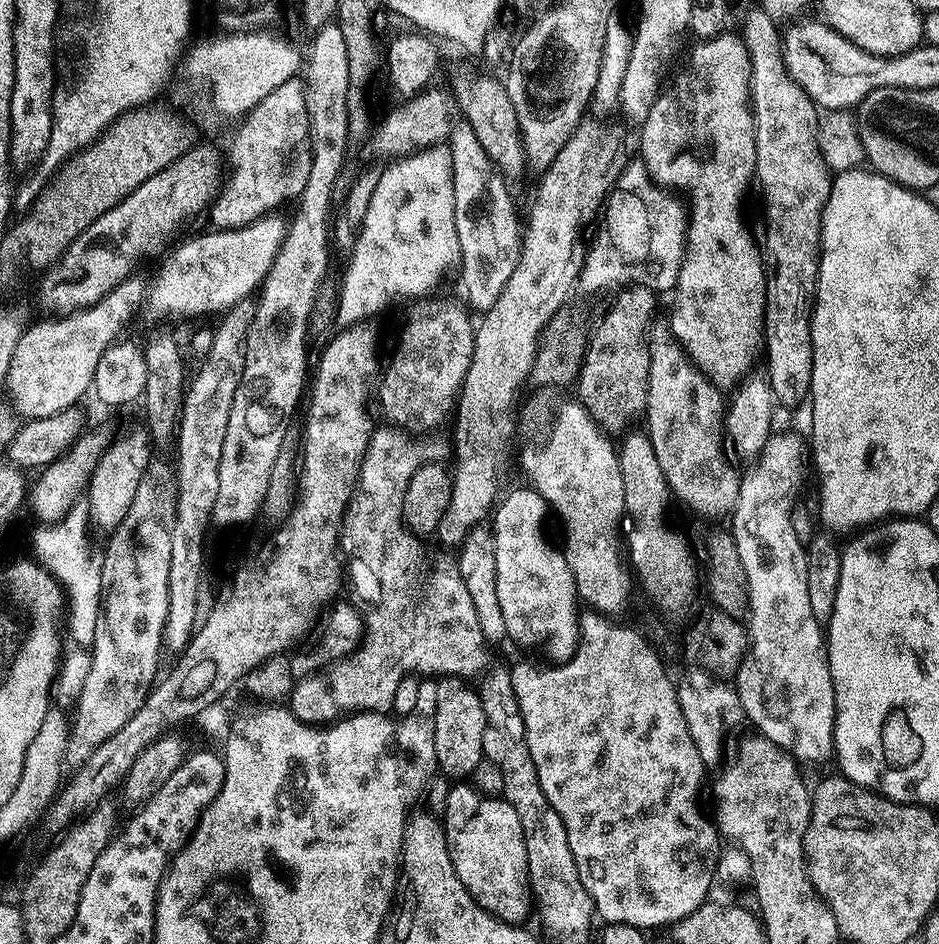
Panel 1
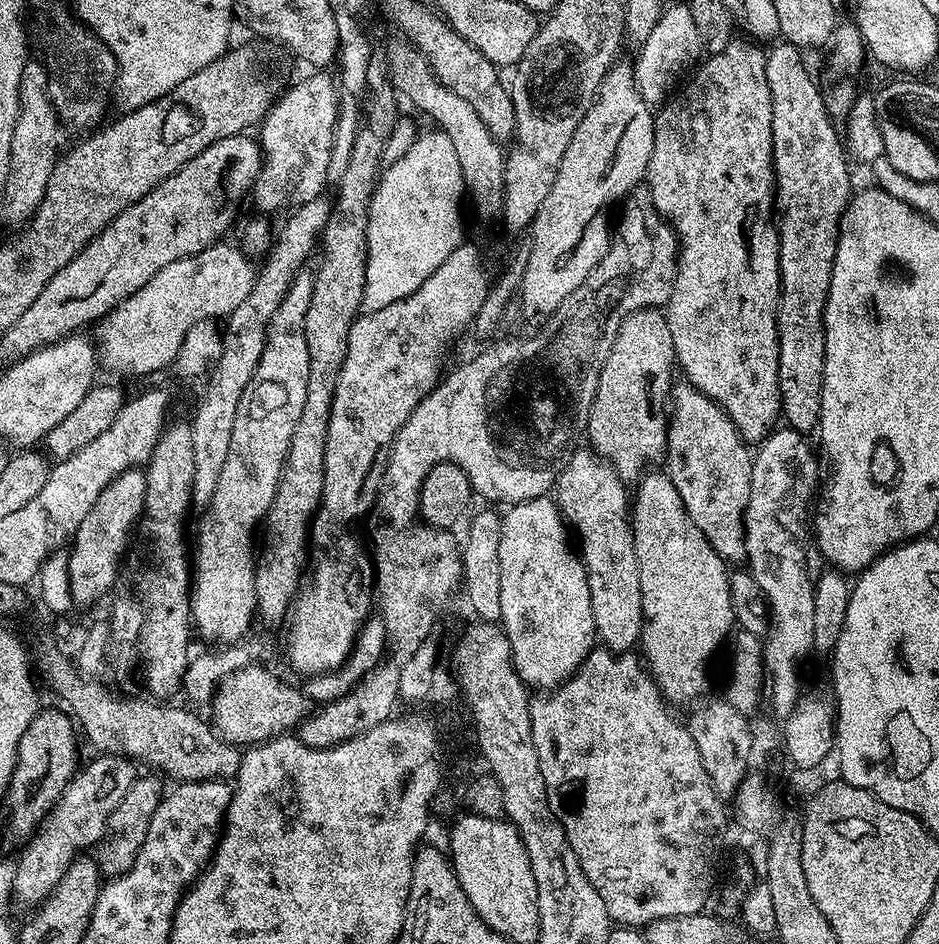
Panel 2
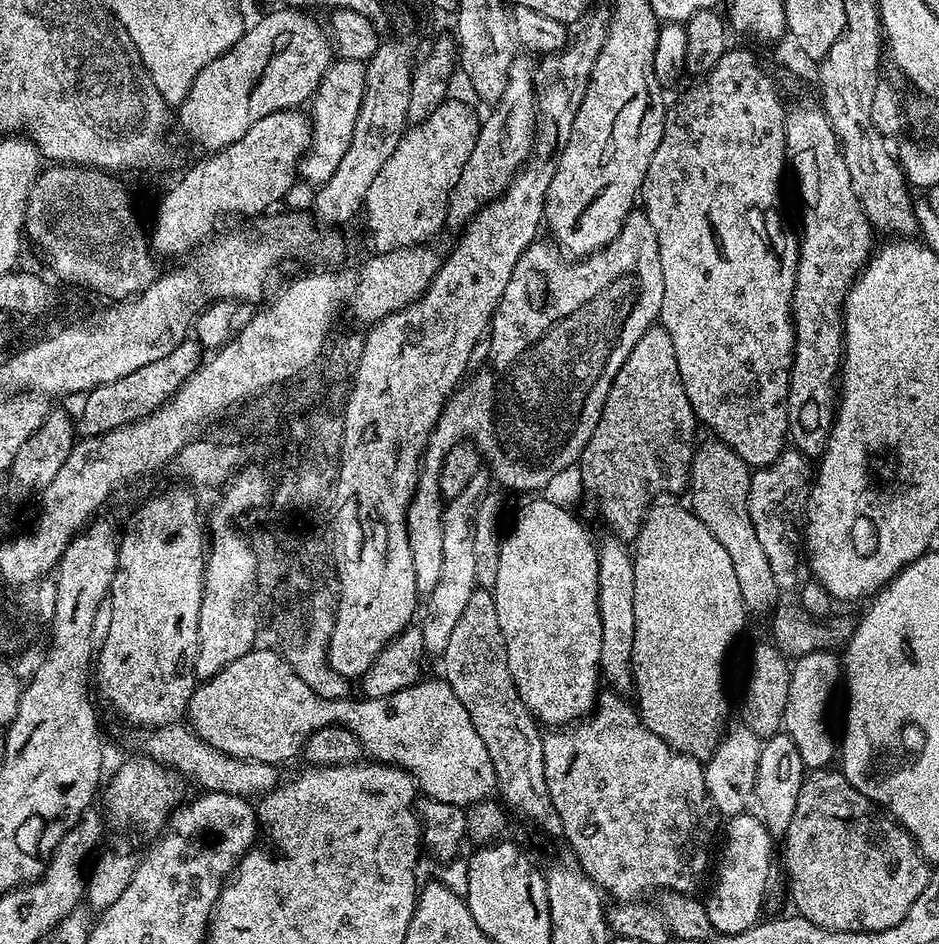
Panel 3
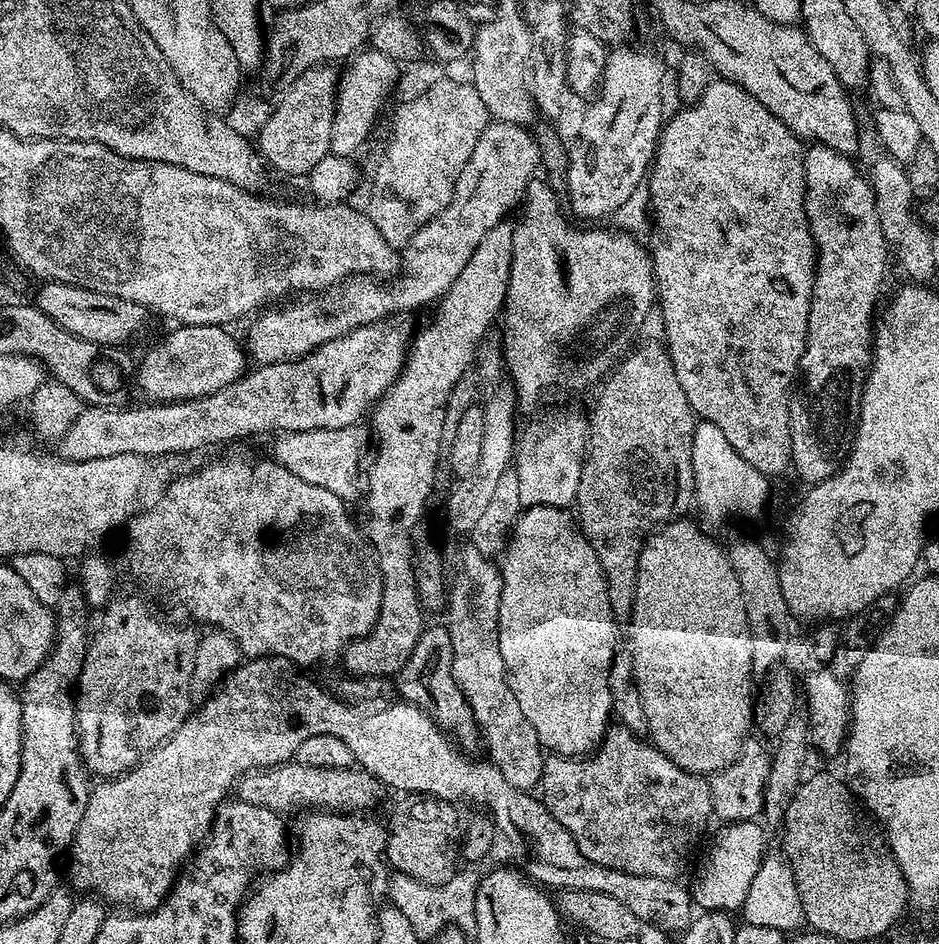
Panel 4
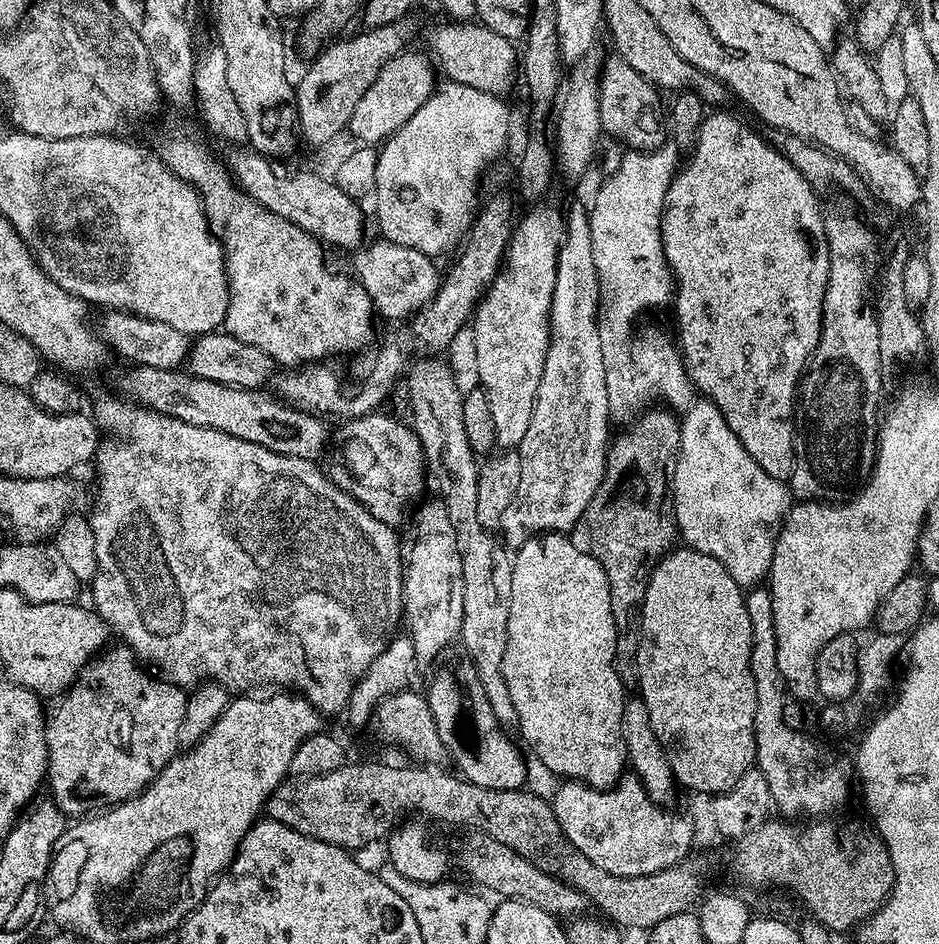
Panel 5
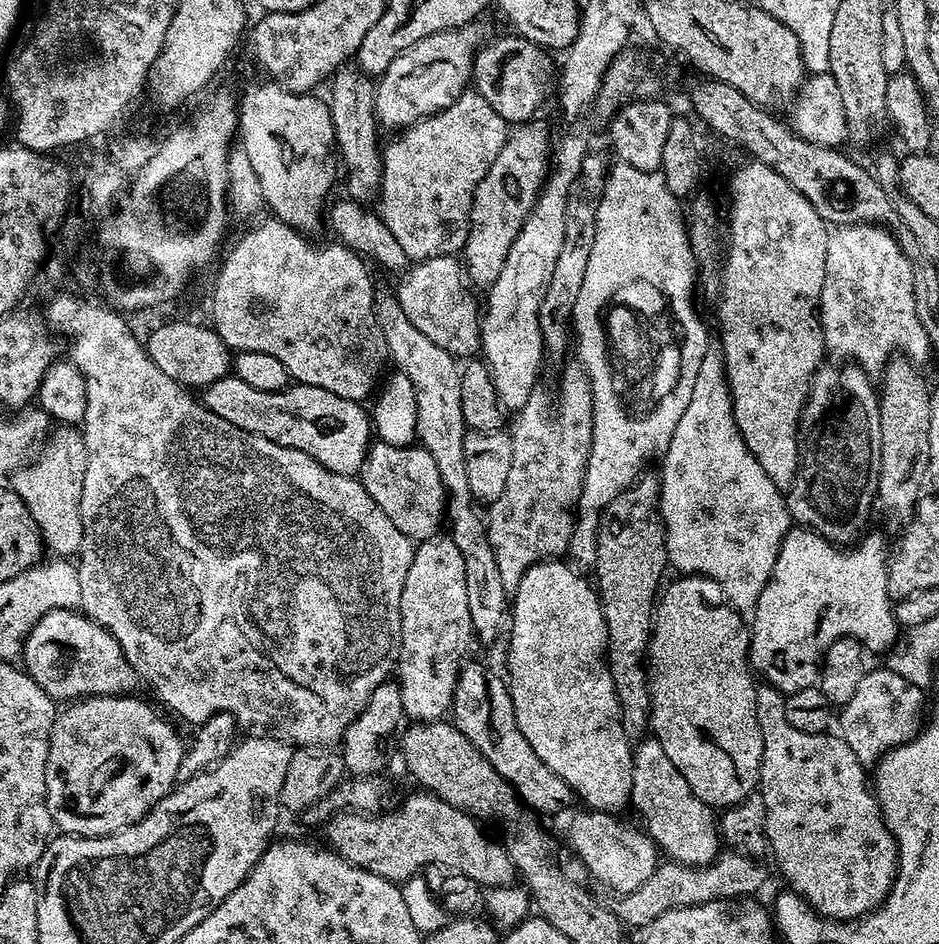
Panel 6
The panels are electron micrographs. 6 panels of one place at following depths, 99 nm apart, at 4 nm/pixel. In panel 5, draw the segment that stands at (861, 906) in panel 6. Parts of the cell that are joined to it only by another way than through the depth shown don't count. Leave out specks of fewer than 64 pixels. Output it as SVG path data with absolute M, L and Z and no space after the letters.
M756 586L745 595L746 614L750 614L752 649L750 674L756 680L756 709L754 738L756 739L755 767L770 782L772 803L777 813L788 818L824 818L844 804L848 787L853 787L854 772L836 752L823 748L816 740L803 736L800 728L791 728L783 718L785 685L780 678L774 634L774 606L767 587Z

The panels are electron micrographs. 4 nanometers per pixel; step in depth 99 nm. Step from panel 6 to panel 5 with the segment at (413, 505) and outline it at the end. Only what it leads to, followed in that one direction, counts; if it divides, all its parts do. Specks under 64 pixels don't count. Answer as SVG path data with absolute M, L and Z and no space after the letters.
M382 410L360 416L357 420L344 420L341 428L334 432L334 439L326 452L326 475L333 484L343 488L345 492L368 511L374 518L393 526L399 525L400 515L404 512L408 500L412 500L426 488L426 465L424 451L420 440L407 423L386 416Z

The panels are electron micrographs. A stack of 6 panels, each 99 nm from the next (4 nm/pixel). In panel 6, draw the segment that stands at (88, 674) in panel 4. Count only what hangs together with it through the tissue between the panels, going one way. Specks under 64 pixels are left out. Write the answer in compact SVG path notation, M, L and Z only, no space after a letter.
M136 694L86 696L69 703L65 707L68 709L65 712L63 709L57 715L56 721L53 722L52 729L50 730L50 742L48 743L48 753L46 754L46 806L50 810L50 818L53 825L61 833L69 836L109 836L115 832L121 832L126 826L130 826L134 822L141 820L144 816L147 816L149 810L162 798L169 796L172 789L176 787L178 777L180 776L180 763L184 757L186 744L185 741L180 741L179 736L176 734L175 726L167 720L169 717L155 703L152 704L139 700Z

